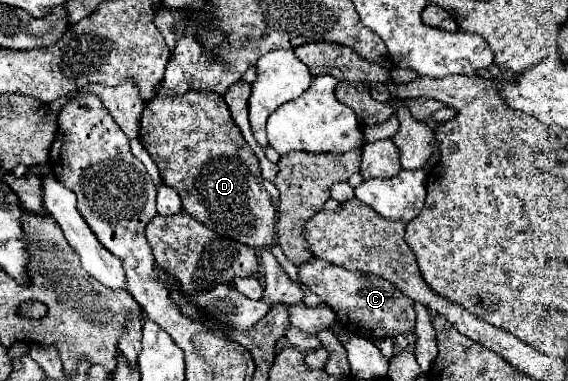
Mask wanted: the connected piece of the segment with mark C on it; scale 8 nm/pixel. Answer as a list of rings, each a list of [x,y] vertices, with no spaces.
[[[314,258],[300,266],[298,274],[300,280],[336,312],[338,322],[344,324],[350,334],[370,340],[382,340],[396,338],[398,334],[414,330],[414,302],[386,278],[372,276],[360,270],[344,270],[320,258]]]

